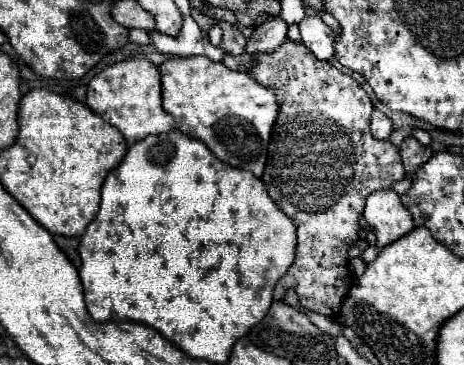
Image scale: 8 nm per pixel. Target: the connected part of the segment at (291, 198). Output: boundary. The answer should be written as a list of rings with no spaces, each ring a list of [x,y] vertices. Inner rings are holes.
[[[286,40],[272,54],[258,54],[258,64],[250,70],[250,76],[264,86],[276,88],[282,96],[262,182],[266,184],[270,198],[298,230],[296,260],[286,276],[276,284],[274,300],[284,300],[286,290],[294,290],[304,310],[334,318],[352,288],[348,274],[348,248],[360,238],[358,220],[364,212],[364,202],[372,192],[390,188],[394,182],[404,178],[400,150],[390,140],[376,140],[370,134],[370,114],[374,106],[366,90],[352,76],[336,70],[330,62],[318,60],[304,44]]]

